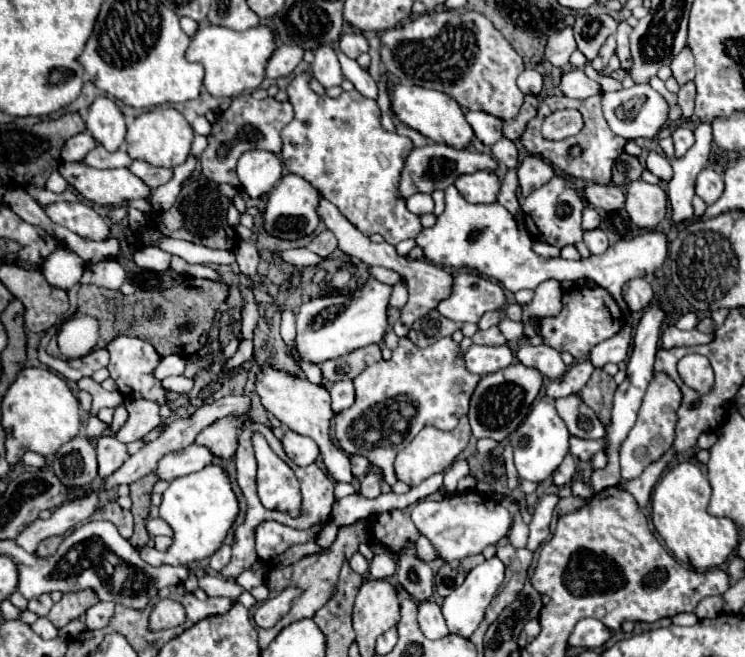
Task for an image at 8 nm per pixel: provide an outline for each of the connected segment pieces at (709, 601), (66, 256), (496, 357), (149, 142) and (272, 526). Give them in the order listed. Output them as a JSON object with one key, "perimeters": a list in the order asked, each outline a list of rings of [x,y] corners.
{"perimeters":[[[[705,597],[703,601],[699,601],[699,605],[695,609],[695,615],[699,619],[711,619],[711,617],[717,617],[721,613],[721,607],[723,607],[721,597]]],[[[61,247],[45,259],[41,273],[45,275],[51,287],[69,291],[73,285],[79,283],[83,275],[83,267],[85,267],[85,261],[77,253],[73,253],[67,247]]],[[[471,345],[463,359],[465,359],[467,371],[481,375],[481,377],[495,373],[499,369],[505,369],[507,365],[511,365],[515,361],[515,357],[507,345],[499,345],[499,347]]],[[[155,107],[153,111],[141,113],[135,117],[135,121],[127,127],[127,153],[131,159],[141,159],[157,167],[173,169],[189,157],[191,141],[193,141],[193,129],[187,123],[187,119],[173,107]]],[[[263,521],[257,527],[257,555],[261,561],[269,561],[271,557],[283,553],[291,545],[307,543],[317,537],[321,525],[313,525],[311,529],[293,529],[277,521]]]]}

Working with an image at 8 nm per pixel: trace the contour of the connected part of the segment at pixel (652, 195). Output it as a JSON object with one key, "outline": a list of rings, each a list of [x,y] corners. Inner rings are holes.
{"outline":[[[631,181],[627,185],[625,211],[641,229],[655,229],[667,215],[667,195],[661,185]]]}

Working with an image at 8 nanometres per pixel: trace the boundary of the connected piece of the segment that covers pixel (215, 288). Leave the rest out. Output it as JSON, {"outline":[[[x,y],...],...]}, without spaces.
{"outline":[[[187,279],[181,285],[173,287],[173,289],[165,289],[165,291],[149,291],[141,297],[141,291],[133,293],[133,295],[123,295],[121,291],[109,291],[97,285],[81,285],[79,289],[79,315],[89,315],[95,317],[99,321],[99,347],[107,345],[113,337],[117,335],[137,335],[147,339],[161,357],[165,355],[181,355],[181,357],[189,357],[195,351],[199,351],[201,347],[205,347],[207,343],[207,333],[213,325],[213,317],[215,311],[219,307],[221,301],[225,301],[227,297],[227,285],[219,283],[219,281],[209,281],[209,279]]]}

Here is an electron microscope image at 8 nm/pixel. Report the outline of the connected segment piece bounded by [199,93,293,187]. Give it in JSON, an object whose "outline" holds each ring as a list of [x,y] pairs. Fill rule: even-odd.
{"outline":[[[243,93],[235,97],[227,111],[221,113],[221,117],[213,123],[213,129],[209,133],[209,145],[199,157],[203,165],[203,175],[217,183],[229,183],[237,187],[237,175],[235,165],[241,153],[251,149],[263,149],[271,153],[281,153],[281,129],[293,119],[293,107],[289,101],[277,101],[273,97],[267,99],[255,99],[249,93]]]}

